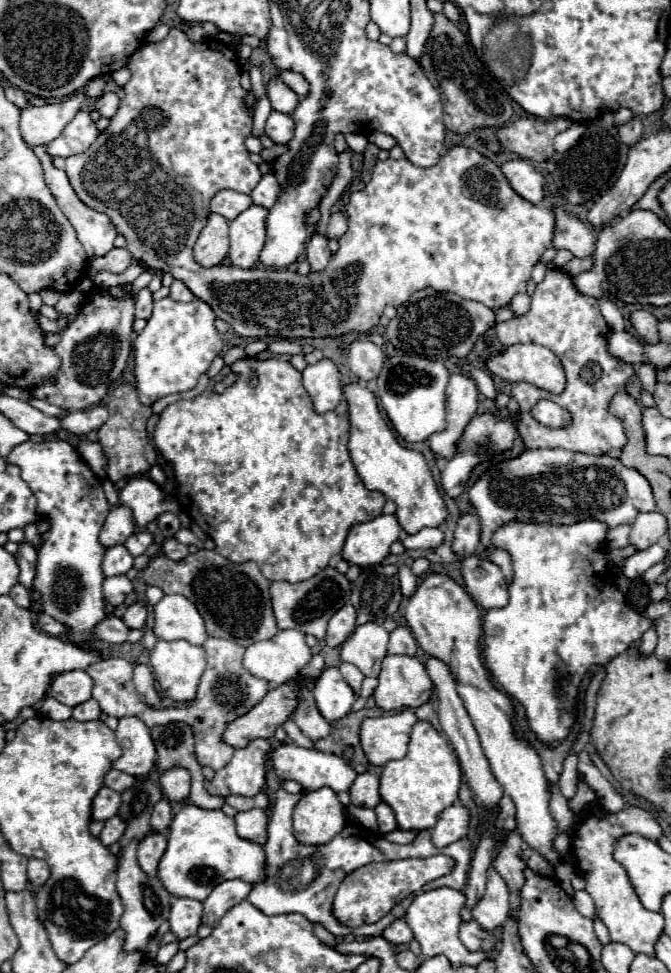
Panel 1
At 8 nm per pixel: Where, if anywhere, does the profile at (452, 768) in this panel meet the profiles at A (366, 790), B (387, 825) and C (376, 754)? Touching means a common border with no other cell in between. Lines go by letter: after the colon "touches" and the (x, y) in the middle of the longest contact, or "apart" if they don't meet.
A: touches (378, 787)
B: touches (392, 811)
C: touches (406, 750)

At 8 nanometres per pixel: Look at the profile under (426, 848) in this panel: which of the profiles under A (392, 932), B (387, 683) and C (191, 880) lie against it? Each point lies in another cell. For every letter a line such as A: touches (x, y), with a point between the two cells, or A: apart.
A: touches (390, 923)
B: apart
C: touches (263, 866)

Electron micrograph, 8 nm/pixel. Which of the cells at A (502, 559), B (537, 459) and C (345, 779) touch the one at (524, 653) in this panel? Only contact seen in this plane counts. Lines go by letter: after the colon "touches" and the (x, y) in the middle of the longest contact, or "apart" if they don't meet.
A: touches (510, 562)
B: touches (548, 523)
C: apart

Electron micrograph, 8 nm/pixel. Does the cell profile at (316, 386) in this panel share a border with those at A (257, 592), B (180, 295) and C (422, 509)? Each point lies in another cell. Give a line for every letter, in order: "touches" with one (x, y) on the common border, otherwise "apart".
A: apart
B: apart
C: touches (341, 392)

